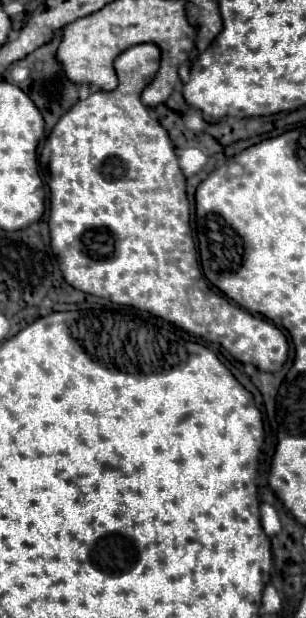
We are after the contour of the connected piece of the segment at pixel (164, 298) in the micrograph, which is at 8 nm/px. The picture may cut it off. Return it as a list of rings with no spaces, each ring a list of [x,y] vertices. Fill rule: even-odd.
[[[137,44],[129,50],[125,50],[115,60],[115,70],[117,70],[117,76],[119,76],[119,88],[113,90],[113,92],[93,92],[89,98],[77,102],[65,116],[59,118],[53,132],[45,140],[39,156],[39,166],[41,174],[44,174],[43,179],[46,184],[49,184],[49,190],[51,190],[51,216],[49,216],[51,250],[59,258],[61,272],[73,288],[77,288],[81,292],[87,292],[87,294],[93,294],[93,296],[99,296],[99,298],[107,298],[115,304],[127,304],[127,306],[151,312],[153,316],[159,316],[163,320],[183,328],[189,334],[201,336],[209,342],[219,342],[227,352],[231,352],[237,360],[241,360],[245,364],[253,364],[253,366],[257,366],[259,370],[265,370],[265,372],[277,372],[277,370],[281,370],[281,366],[285,364],[287,354],[289,354],[289,344],[287,344],[285,334],[275,324],[271,324],[269,320],[249,314],[245,308],[237,306],[235,302],[231,302],[229,298],[225,298],[219,292],[215,294],[215,290],[207,286],[209,282],[203,276],[190,226],[190,207],[187,192],[185,192],[185,176],[183,176],[183,170],[177,162],[175,146],[171,144],[171,138],[169,138],[167,130],[159,124],[159,120],[141,102],[141,92],[147,88],[147,84],[151,84],[151,80],[155,78],[157,70],[159,70],[159,58],[161,58],[161,50],[155,44]]]

